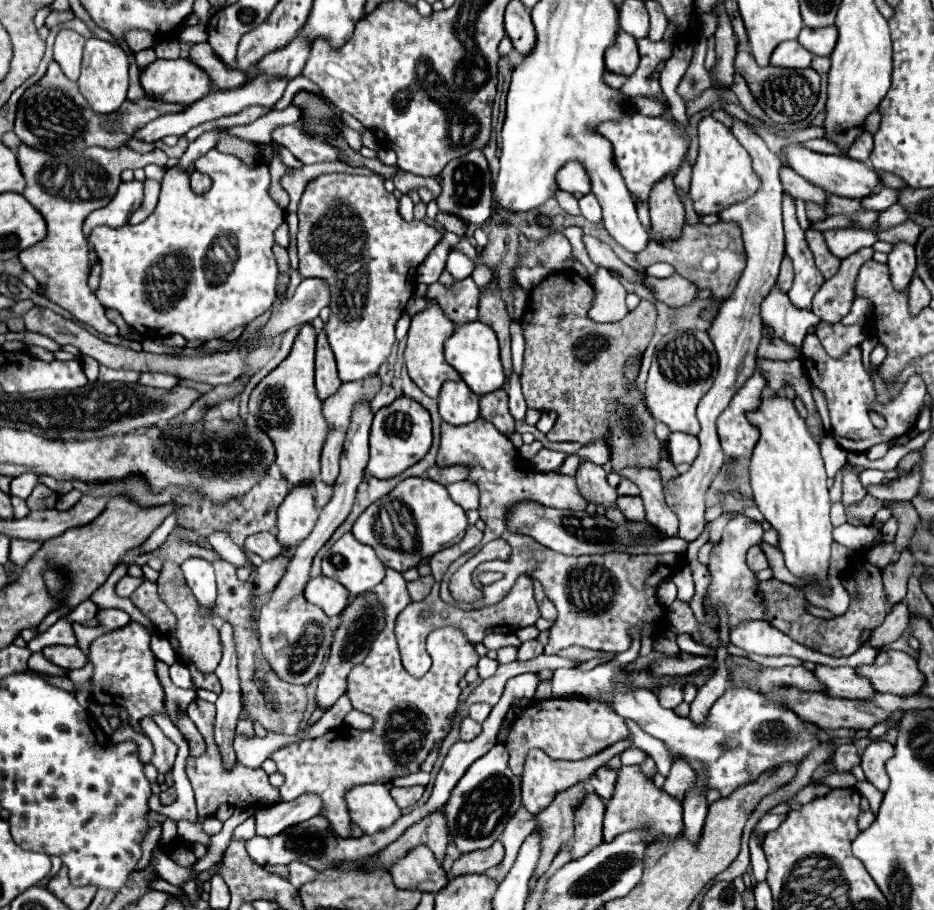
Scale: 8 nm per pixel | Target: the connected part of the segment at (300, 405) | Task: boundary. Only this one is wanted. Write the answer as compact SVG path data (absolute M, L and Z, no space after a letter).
M305 324L295 338L291 354L261 380L249 398L249 412L271 436L277 450L277 466L291 488L311 484L319 476L319 456L327 436L327 422L323 420L321 402L313 386L313 360L315 332L309 324Z

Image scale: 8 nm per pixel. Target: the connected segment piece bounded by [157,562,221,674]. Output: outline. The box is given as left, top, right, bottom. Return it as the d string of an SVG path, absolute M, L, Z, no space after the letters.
M165 562L159 572L159 598L171 608L171 612L177 618L175 626L175 640L177 640L177 654L185 664L193 664L199 672L209 674L215 672L219 660L221 660L221 644L219 644L219 632L215 628L213 616L207 616L199 604L195 604L195 596L191 596L191 590L187 588L181 568L175 562Z

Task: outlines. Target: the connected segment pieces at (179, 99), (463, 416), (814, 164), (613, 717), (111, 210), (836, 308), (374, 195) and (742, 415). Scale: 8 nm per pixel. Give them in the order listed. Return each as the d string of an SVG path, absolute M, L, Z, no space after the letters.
M155 60L141 70L141 88L163 102L193 104L211 92L211 80L189 60Z
M447 382L439 394L441 420L451 426L463 426L479 418L479 398L461 382Z
M789 144L787 148L783 148L783 152L787 154L787 162L791 164L791 168L801 174L805 180L809 180L811 184L823 188L829 194L835 196L845 196L845 198L867 198L877 186L881 186L881 178L879 174L865 162L853 160L849 156L827 156L827 154L817 154L813 150L807 150L799 144Z
M561 696L547 700L531 700L513 720L505 748L509 752L509 768L515 776L523 774L525 756L531 748L539 748L555 760L583 760L607 746L631 738L625 720L609 706L587 696Z
M137 180L121 182L113 200L105 208L95 210L85 220L85 226L83 226L85 236L89 236L91 230L99 224L107 224L107 226L113 226L113 228L125 226L129 222L131 214L141 206L141 202L143 202L143 182L137 182Z
M863 248L855 254L851 254L847 260L841 262L839 272L825 280L825 284L819 288L819 292L813 298L813 314L817 314L823 322L837 324L843 316L849 314L851 304L855 300L855 280L859 274L859 268L871 260L875 254L873 248Z
M321 174L311 180L299 202L297 254L299 274L303 278L321 278L331 290L331 316L323 330L337 360L343 382L363 380L379 370L395 342L395 322L415 290L415 272L419 264L443 238L435 226L423 220L403 220L397 212L397 198L385 190L381 176L359 174Z
M759 368L753 376L735 392L729 406L717 418L717 434L723 452L731 458L751 458L751 452L759 440L759 430L747 420L747 412L759 408L763 388L767 386Z

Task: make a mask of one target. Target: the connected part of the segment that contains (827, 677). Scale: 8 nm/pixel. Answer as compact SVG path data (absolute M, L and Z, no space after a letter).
M817 666L815 676L827 686L829 696L851 700L871 700L875 696L875 688L871 686L871 682L865 676L857 674L853 668Z

